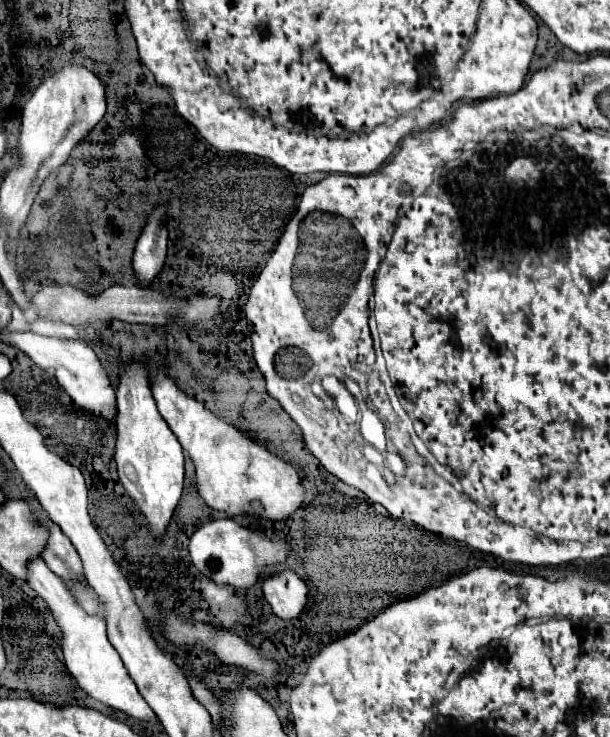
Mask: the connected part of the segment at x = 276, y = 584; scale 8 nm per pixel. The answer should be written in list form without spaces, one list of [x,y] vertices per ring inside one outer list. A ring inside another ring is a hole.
[[[290,568],[266,576],[262,582],[262,592],[274,614],[284,620],[296,618],[304,610],[308,598],[306,584]]]

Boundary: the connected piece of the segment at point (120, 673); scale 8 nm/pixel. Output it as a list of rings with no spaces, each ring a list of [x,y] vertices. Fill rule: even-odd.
[[[40,556],[28,562],[26,582],[48,602],[48,610],[56,618],[64,634],[62,652],[64,652],[66,668],[76,678],[80,688],[86,690],[92,698],[100,700],[102,704],[122,710],[124,714],[132,718],[156,720],[152,708],[146,704],[146,700],[138,692],[134,680],[130,680],[130,674],[126,672],[126,666],[122,664],[122,658],[118,656],[116,648],[110,644],[108,632],[106,632],[106,620],[102,616],[88,616],[86,612],[82,612],[82,608],[78,608],[78,604],[70,596],[66,584],[50,568],[46,568],[46,562]]]

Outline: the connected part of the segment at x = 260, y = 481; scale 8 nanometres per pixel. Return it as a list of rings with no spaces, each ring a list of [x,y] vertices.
[[[154,372],[152,394],[158,404],[158,412],[168,422],[184,452],[192,458],[200,496],[210,508],[236,516],[250,512],[250,502],[258,500],[264,504],[264,518],[286,520],[302,504],[304,490],[300,486],[300,476],[288,462],[270,454],[262,444],[250,440],[234,426],[218,420],[202,402],[182,392],[176,380],[166,372]]]

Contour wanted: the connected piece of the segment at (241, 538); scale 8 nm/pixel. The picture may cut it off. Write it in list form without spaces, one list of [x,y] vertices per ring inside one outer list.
[[[232,518],[210,520],[202,524],[192,534],[188,550],[192,556],[192,564],[198,568],[200,574],[214,580],[216,584],[232,584],[236,588],[250,588],[258,580],[266,564],[284,562],[288,556],[292,556],[292,550],[284,542],[260,538],[256,532],[240,526]]]

